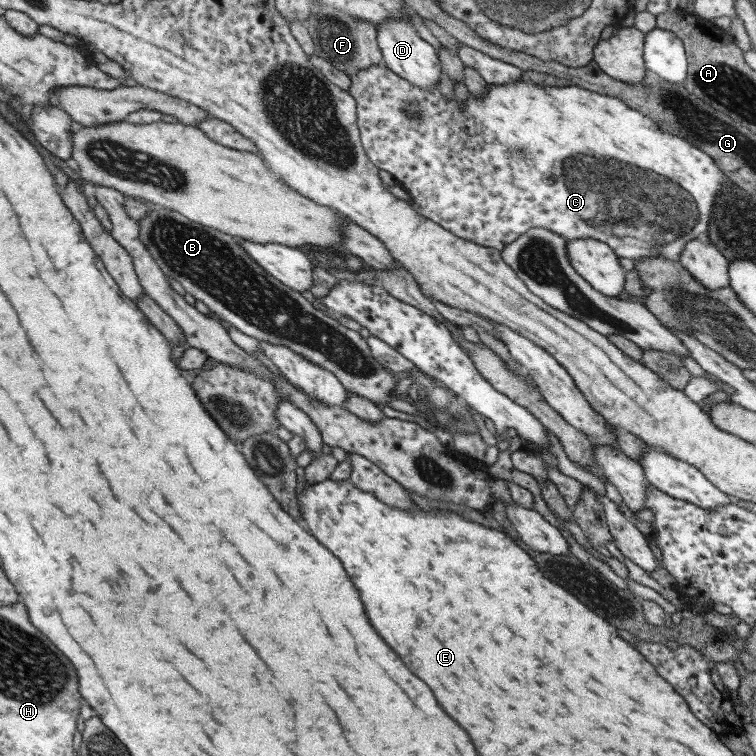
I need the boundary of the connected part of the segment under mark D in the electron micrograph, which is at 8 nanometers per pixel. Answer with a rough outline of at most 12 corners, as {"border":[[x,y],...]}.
{"border":[[404,19],[375,26],[382,63],[429,90],[442,68]]}

